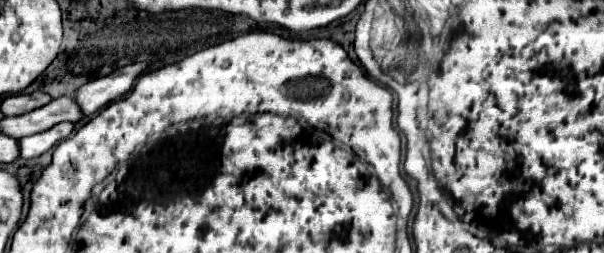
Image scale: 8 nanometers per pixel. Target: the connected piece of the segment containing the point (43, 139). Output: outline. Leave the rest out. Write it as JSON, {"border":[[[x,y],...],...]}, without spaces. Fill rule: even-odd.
{"border":[[[61,122],[61,124],[57,124],[45,132],[39,132],[39,134],[27,136],[27,138],[19,138],[17,140],[19,158],[25,158],[25,160],[37,158],[43,152],[47,152],[49,148],[53,148],[57,142],[71,136],[71,132],[73,132],[73,122]]]}

